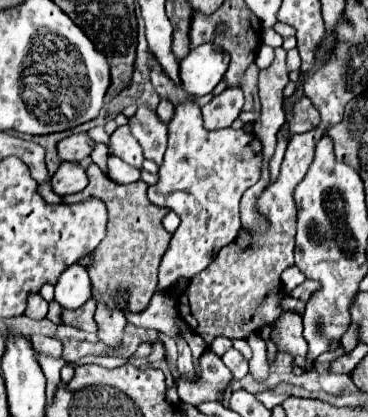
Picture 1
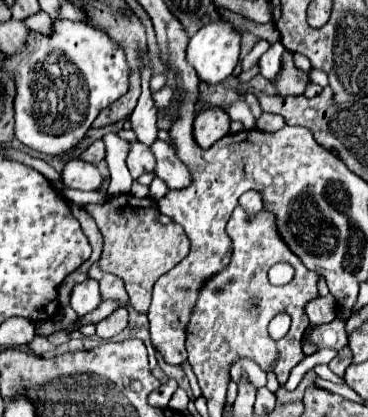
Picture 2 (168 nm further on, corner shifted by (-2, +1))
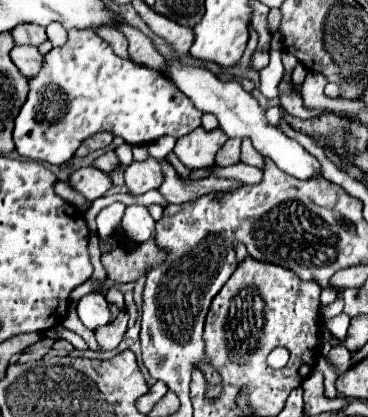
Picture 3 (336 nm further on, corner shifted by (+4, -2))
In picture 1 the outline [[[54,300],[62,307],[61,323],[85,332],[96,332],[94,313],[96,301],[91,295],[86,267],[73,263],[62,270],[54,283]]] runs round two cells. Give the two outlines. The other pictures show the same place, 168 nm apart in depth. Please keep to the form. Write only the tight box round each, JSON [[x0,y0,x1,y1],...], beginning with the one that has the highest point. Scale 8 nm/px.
[[54,262,91,309],[60,297,96,332]]

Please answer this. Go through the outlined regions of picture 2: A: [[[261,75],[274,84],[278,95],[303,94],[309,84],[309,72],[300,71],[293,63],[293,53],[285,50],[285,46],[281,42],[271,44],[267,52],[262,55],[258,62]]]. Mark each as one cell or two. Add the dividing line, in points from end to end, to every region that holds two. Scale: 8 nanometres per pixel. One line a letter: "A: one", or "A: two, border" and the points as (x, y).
A: two, border (286, 51), (281, 58), (282, 66), (275, 83)

